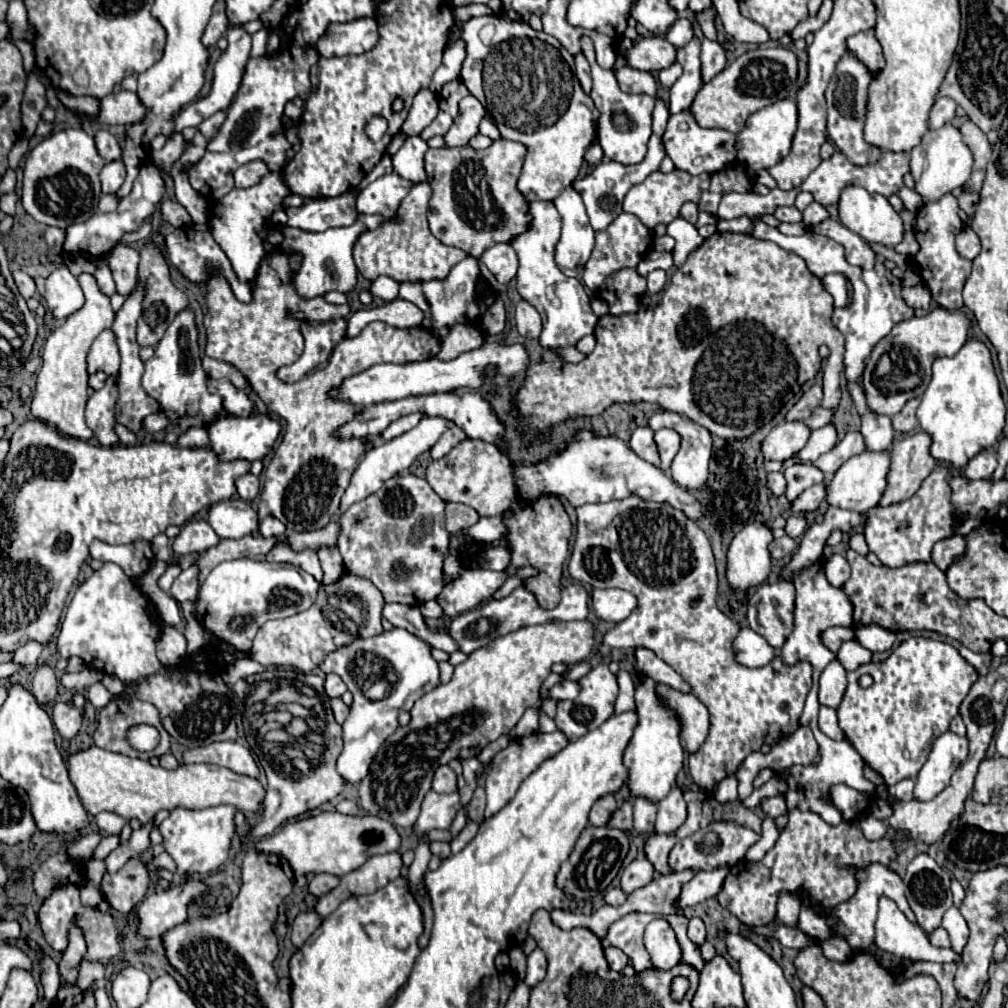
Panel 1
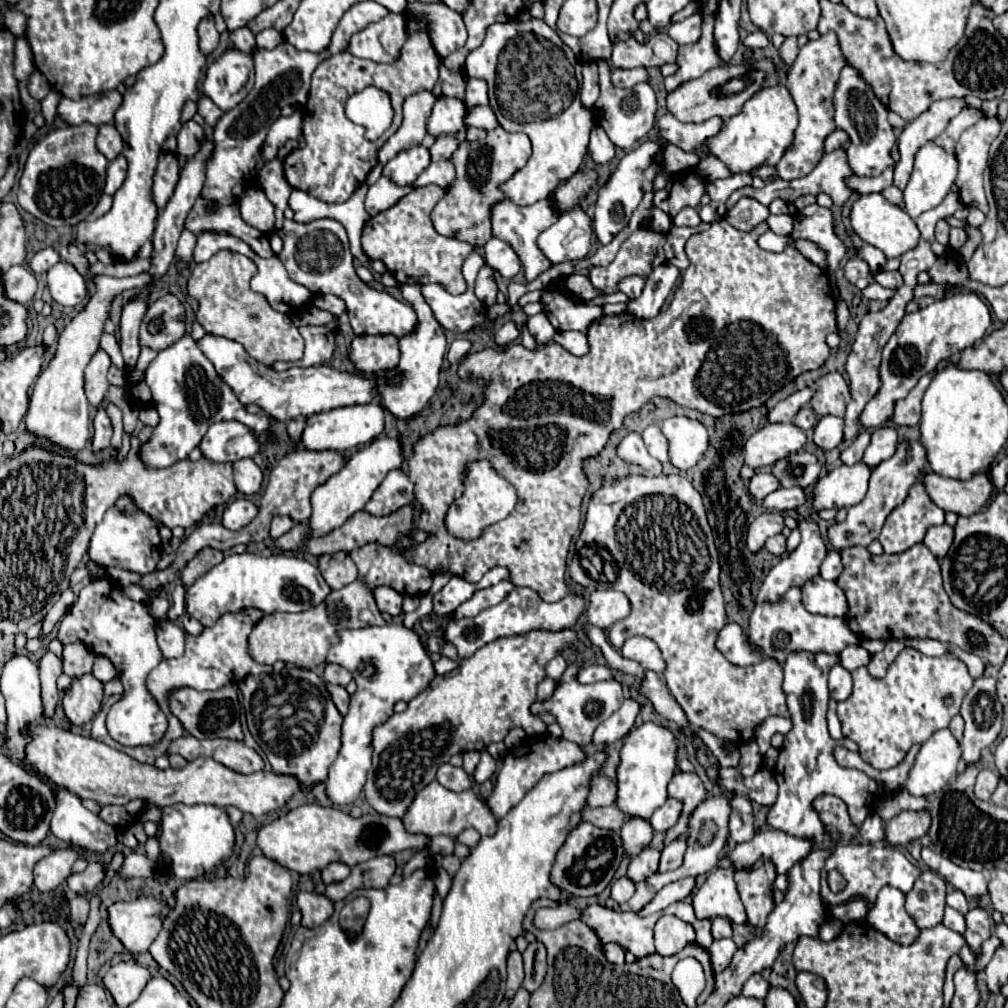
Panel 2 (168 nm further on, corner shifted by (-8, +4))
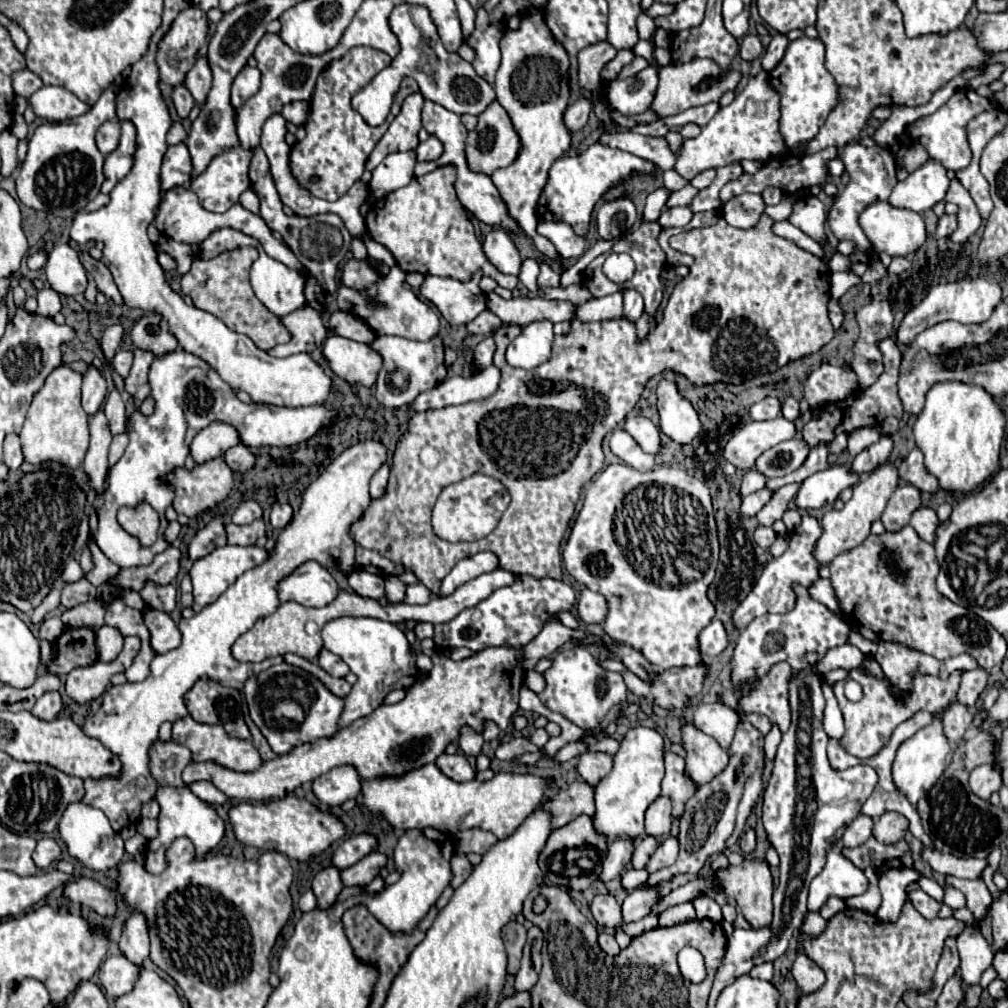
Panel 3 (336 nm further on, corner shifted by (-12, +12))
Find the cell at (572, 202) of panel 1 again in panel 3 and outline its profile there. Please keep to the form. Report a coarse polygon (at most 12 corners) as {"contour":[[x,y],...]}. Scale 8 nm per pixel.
{"contour":[[539,221],[561,259],[579,257],[587,243],[561,221]]}

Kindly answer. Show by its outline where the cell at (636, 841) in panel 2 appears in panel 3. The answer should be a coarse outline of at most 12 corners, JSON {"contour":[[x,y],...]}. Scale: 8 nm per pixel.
{"contour":[[613,839],[603,859],[603,883],[631,861],[633,839]]}

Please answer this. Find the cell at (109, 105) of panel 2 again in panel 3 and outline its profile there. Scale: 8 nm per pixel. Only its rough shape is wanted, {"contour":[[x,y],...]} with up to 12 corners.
{"contour":[[43,85],[29,97],[37,117],[67,121],[89,111],[63,87]]}

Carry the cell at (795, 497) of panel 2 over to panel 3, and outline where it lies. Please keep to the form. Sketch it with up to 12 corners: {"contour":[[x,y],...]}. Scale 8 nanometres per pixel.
{"contour":[[761,489],[741,499],[741,513],[755,517],[769,501],[769,489]]}

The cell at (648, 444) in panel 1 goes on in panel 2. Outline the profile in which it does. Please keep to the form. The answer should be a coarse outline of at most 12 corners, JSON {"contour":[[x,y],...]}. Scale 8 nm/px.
{"contour":[[629,433],[617,447],[619,457],[661,473],[661,463],[643,447],[639,433]]}

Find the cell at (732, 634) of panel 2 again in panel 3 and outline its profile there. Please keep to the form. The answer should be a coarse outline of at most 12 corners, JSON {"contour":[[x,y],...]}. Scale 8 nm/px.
{"contour":[[713,619],[699,633],[699,651],[705,659],[727,647],[727,631]]}

